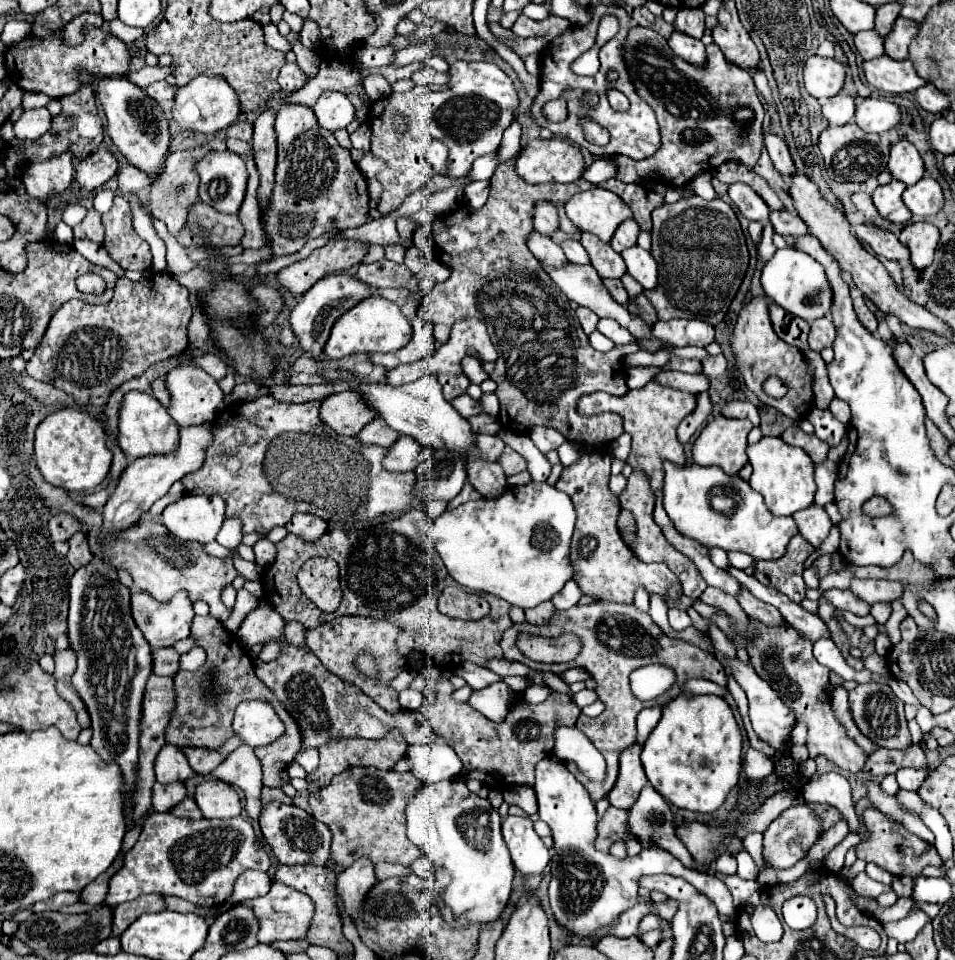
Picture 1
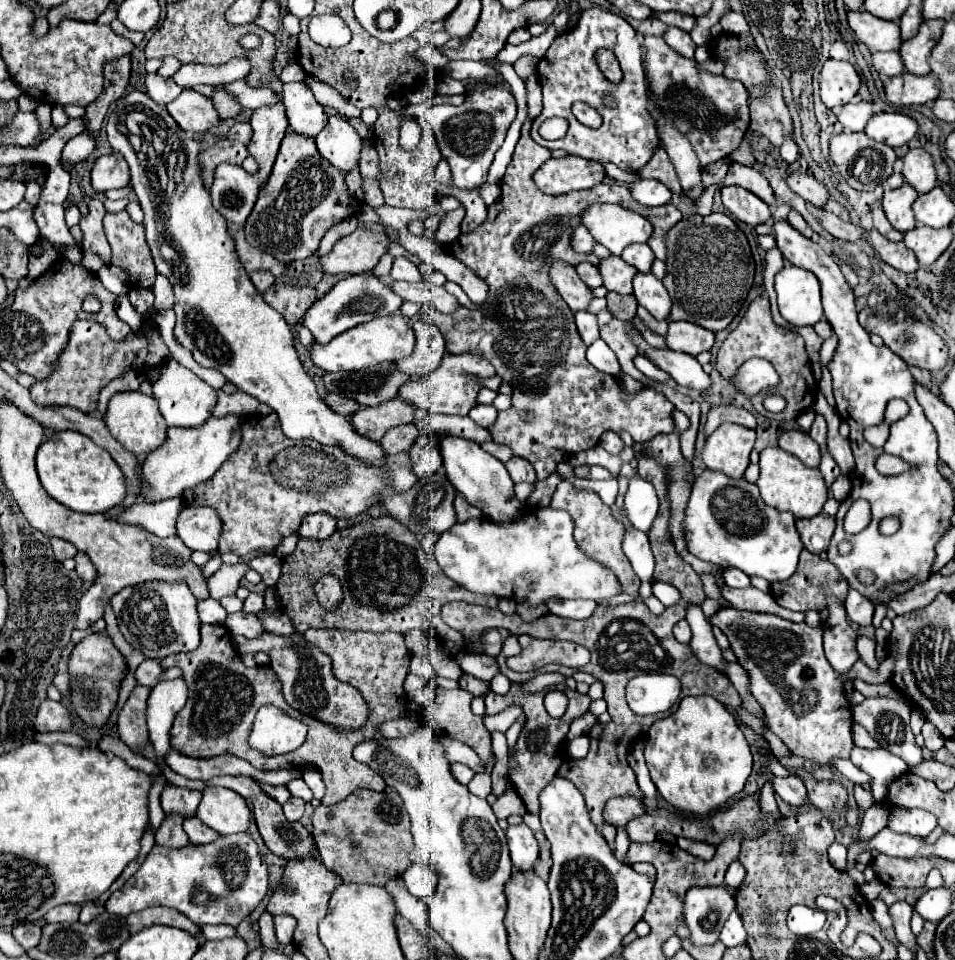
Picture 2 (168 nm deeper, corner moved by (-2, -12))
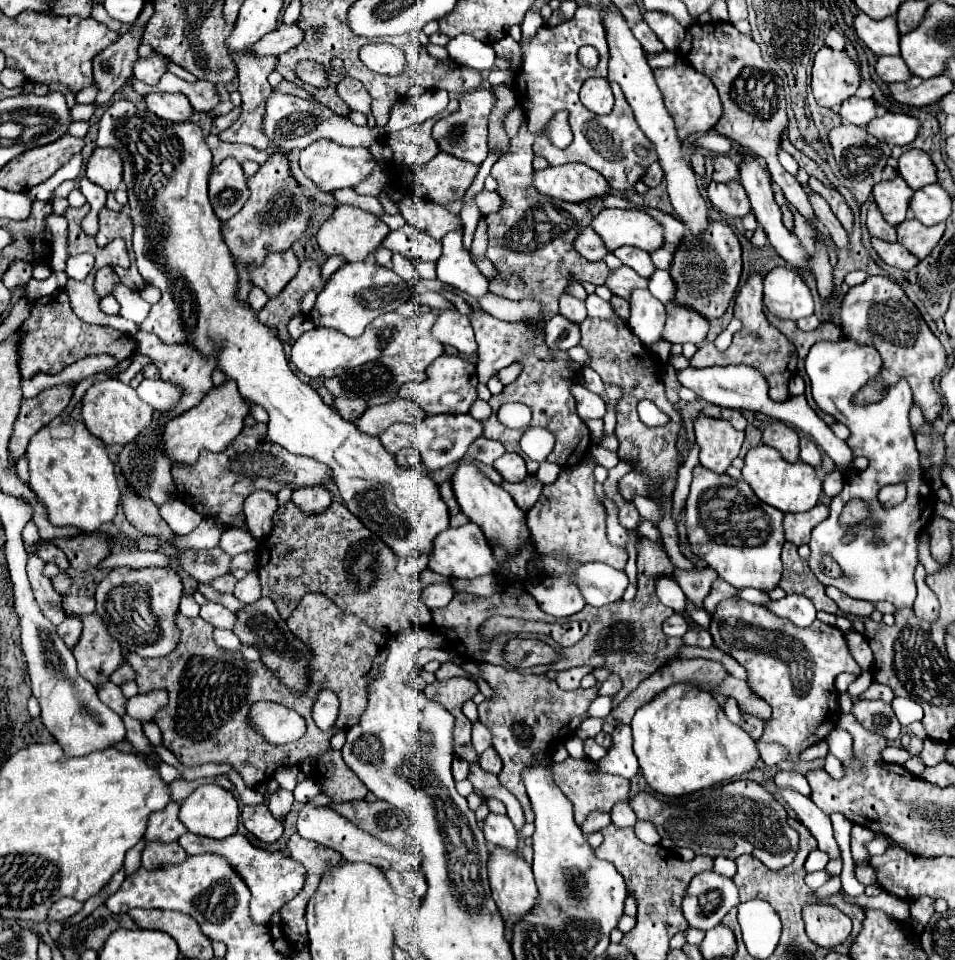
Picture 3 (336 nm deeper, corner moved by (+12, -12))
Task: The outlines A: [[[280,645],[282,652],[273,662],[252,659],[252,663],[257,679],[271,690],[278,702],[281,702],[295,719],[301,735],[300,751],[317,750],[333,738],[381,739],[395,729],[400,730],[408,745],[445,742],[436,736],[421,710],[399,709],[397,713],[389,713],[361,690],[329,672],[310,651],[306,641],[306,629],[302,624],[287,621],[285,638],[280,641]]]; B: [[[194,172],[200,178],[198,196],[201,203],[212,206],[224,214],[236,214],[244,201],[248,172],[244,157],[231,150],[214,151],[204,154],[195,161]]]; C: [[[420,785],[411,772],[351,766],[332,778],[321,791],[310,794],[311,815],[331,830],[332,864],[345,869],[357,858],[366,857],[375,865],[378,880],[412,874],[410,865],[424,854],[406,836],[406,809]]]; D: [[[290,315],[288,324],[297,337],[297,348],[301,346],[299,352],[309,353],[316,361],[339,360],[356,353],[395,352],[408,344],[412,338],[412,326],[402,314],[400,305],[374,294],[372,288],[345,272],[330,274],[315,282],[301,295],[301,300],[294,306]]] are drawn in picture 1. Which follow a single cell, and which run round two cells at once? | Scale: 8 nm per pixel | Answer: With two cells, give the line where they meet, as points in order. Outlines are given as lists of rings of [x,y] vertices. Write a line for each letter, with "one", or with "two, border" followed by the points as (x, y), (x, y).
A: two, border (284, 638), (291, 645), (302, 647), (309, 651)
B: one
C: two, border (375, 865), (378, 862), (398, 862), (409, 866)
D: two, border (373, 292), (350, 307), (332, 324), (324, 344), (326, 358)

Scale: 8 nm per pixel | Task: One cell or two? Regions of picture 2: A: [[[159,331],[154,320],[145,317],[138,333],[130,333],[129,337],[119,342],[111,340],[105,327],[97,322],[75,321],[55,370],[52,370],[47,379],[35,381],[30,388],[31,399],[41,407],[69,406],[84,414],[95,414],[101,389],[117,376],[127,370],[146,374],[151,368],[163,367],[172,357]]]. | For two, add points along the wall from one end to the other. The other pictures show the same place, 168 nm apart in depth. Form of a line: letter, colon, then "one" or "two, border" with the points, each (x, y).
A: one

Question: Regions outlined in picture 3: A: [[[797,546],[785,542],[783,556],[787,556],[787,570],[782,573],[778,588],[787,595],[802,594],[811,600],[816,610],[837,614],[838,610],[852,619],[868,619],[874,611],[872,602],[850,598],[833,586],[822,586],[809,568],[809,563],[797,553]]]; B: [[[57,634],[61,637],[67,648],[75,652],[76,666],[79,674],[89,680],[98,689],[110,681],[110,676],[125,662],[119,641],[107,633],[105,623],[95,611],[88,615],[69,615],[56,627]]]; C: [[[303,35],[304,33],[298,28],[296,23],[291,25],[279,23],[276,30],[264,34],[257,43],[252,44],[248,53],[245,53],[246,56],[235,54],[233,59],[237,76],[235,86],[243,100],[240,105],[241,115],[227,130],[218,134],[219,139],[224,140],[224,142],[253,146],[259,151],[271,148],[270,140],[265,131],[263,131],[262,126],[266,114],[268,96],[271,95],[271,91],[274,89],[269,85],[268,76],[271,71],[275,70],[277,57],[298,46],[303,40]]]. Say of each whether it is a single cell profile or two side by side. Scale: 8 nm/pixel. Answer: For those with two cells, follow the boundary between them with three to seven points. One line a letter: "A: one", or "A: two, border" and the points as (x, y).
A: two, border (826, 587), (826, 595), (839, 609)
B: two, border (81, 617), (80, 634), (73, 648)
C: two, border (248, 53), (255, 57), (269, 55), (276, 57)

